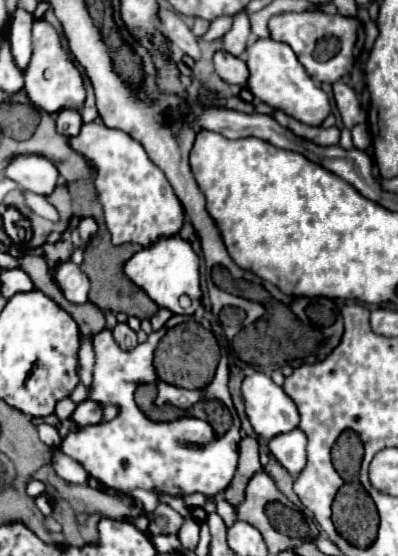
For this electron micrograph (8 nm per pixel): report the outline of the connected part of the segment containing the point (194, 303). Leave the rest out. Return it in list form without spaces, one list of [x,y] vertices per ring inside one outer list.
[[[181,237],[159,239],[155,245],[139,249],[127,263],[125,275],[139,285],[159,307],[167,307],[179,315],[193,315],[201,305],[201,279],[199,279],[199,257],[191,249],[189,241]]]

